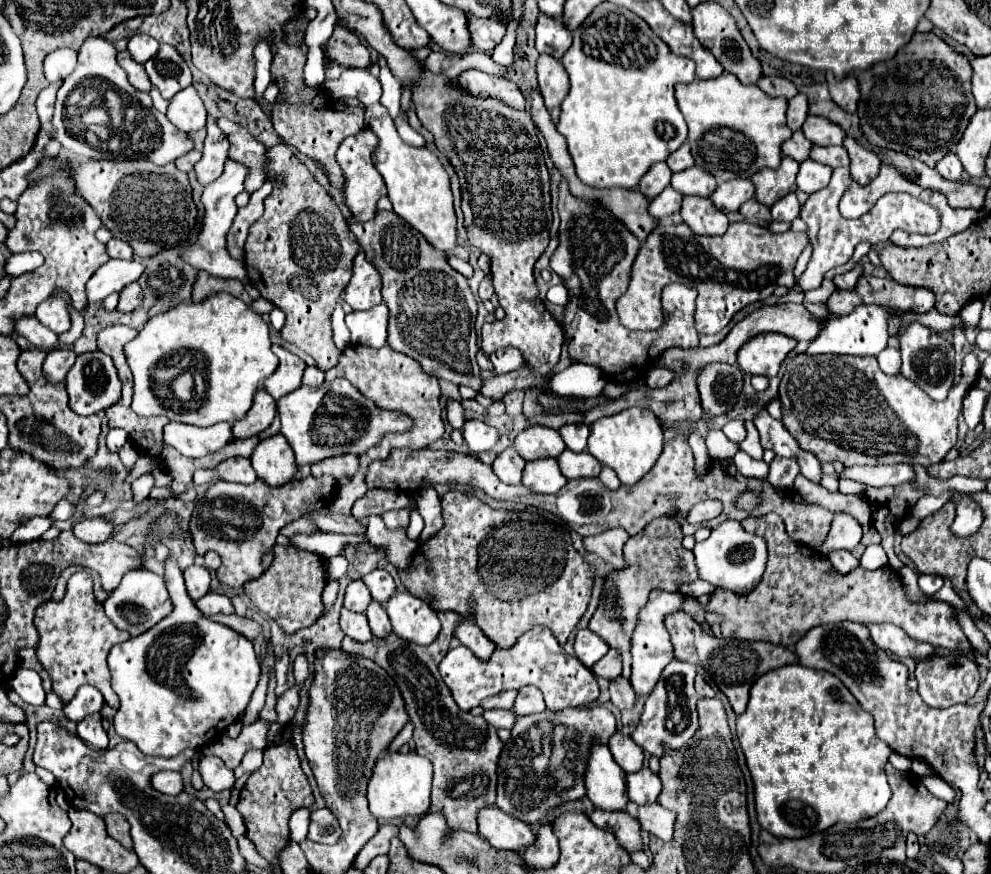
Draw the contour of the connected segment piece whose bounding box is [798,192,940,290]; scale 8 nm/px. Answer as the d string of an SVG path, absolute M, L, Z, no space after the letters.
M904 192L884 194L876 202L876 206L868 214L864 214L862 218L848 220L848 218L842 216L842 228L820 224L812 232L810 244L812 244L814 252L812 252L808 268L802 274L802 278L798 280L798 284L800 284L802 290L818 288L828 270L832 270L832 268L836 268L840 264L846 264L852 258L852 252L854 252L858 242L866 240L870 244L884 244L896 228L902 228L902 230L908 230L908 232L918 232L918 234L932 234L934 230L938 230L938 224L940 224L938 210L934 210L930 204L926 204L926 202L922 202L922 200L918 200L918 198L910 196L910 194L904 194Z

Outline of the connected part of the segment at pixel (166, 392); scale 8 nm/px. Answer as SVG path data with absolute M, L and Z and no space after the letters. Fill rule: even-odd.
M214 294L200 304L178 304L150 318L140 334L126 344L124 354L134 374L132 410L140 416L166 414L170 420L194 426L242 420L252 406L258 384L278 364L278 358L270 350L268 324L248 304L230 294ZM186 370L194 376L194 396L186 402L186 412L174 412L170 380Z

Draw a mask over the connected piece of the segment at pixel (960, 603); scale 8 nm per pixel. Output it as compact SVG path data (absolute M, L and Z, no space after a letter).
M946 583L940 591L934 594L934 596L930 596L930 598L934 598L937 601L948 602L952 607L958 610L966 610L970 614L965 602L957 595L948 583Z

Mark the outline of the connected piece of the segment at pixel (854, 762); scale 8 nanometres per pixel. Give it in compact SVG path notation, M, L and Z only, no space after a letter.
M788 664L788 666L776 668L774 672L768 672L766 676L760 676L754 682L754 688L750 690L750 700L748 700L746 712L742 712L736 720L736 734L740 740L740 748L746 756L746 764L752 774L752 782L754 782L756 820L764 830L768 830L770 834L774 834L778 838L806 838L816 832L824 832L826 828L830 828L838 822L862 822L862 820L878 814L880 810L884 810L890 800L890 786L886 782L884 766L888 762L888 756L892 754L892 748L886 742L882 742L880 738L876 738L872 716L866 710L862 710L862 706L850 694L848 688L834 674L830 674L826 670L810 670L800 664Z

